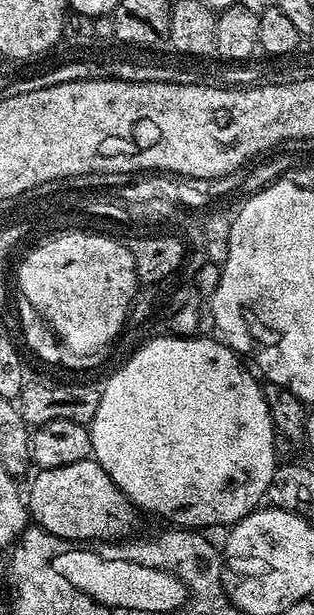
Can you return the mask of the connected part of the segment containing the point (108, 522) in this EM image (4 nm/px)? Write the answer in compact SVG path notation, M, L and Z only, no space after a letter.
M93 460L38 470L28 494L29 517L52 536L75 544L91 540L122 540L134 526L136 507Z

